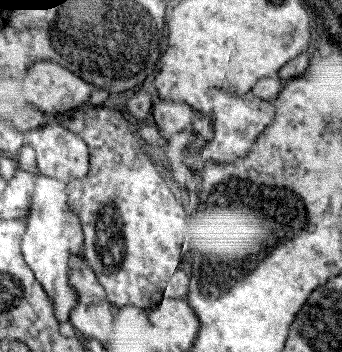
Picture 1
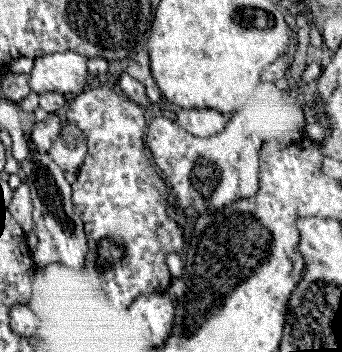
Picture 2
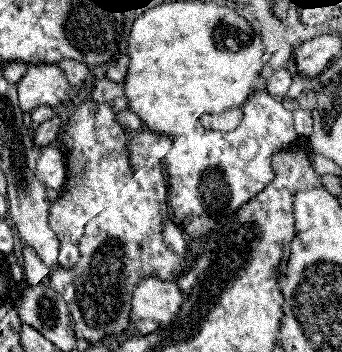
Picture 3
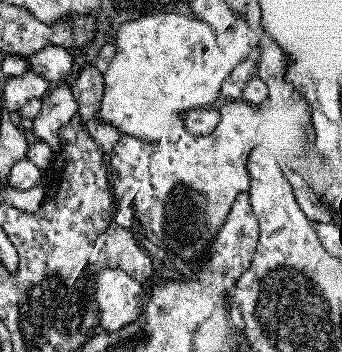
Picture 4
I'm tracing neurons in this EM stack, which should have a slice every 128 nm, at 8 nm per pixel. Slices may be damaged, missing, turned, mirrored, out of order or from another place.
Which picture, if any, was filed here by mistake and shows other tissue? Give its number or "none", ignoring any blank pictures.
none

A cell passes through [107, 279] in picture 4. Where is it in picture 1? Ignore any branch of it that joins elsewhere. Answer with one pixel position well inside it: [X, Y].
[168, 326]

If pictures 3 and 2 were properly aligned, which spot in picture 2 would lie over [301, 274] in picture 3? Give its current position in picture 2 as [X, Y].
[293, 280]

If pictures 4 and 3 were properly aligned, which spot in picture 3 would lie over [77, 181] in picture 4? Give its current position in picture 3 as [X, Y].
[99, 177]

